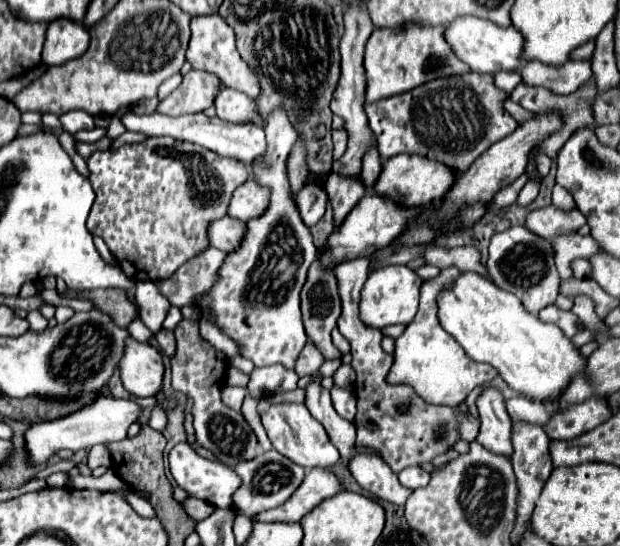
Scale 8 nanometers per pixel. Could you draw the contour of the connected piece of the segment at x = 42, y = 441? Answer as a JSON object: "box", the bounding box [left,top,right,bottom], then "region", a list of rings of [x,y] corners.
{"box":[26,393,142,463],"region":[[[108,393],[96,397],[90,405],[78,409],[76,413],[70,413],[68,417],[60,417],[56,421],[44,421],[36,423],[26,431],[26,447],[30,453],[32,463],[46,463],[58,449],[90,449],[98,443],[112,443],[122,441],[126,437],[126,431],[132,423],[140,419],[142,407],[132,399],[116,399]]]}

